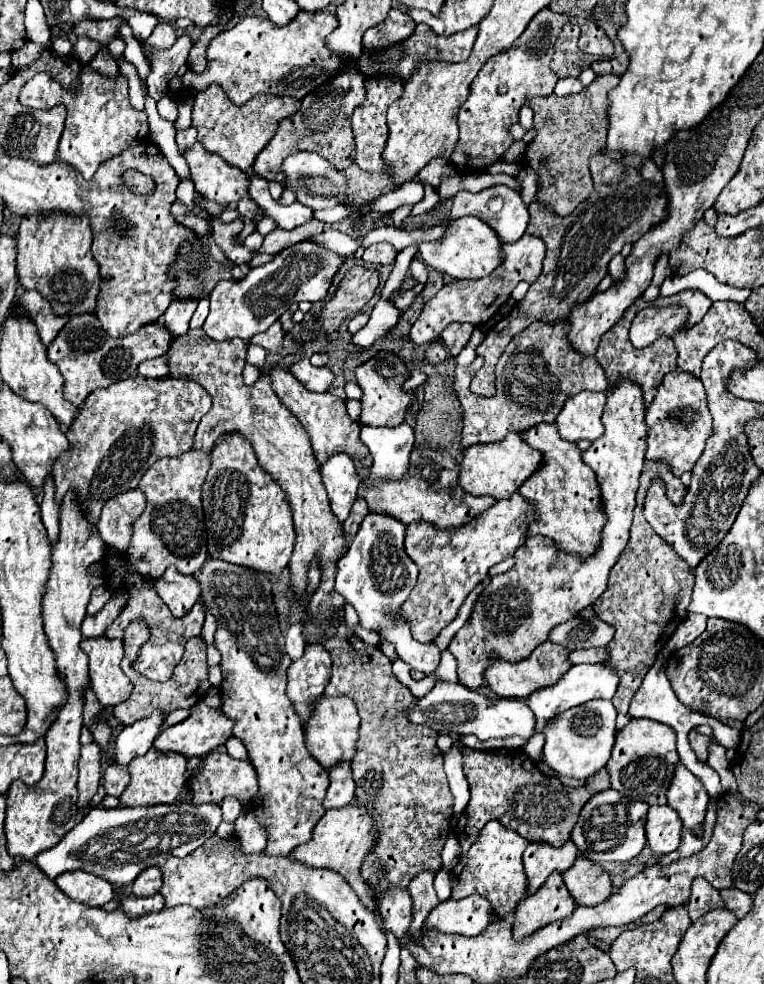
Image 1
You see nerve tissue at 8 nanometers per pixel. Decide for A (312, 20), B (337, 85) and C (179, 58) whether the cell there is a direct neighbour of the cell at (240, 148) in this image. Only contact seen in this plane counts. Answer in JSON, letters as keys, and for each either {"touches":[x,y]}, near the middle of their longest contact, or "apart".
{"A":{"touches":[250,98]},"B":{"touches":[275,133]},"C":"apart"}

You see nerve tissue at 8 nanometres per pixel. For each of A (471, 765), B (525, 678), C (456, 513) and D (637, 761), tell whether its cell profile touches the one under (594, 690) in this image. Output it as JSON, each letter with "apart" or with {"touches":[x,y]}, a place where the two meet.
{"A":"apart","B":{"touches":[550,685]},"C":"apart","D":"apart"}

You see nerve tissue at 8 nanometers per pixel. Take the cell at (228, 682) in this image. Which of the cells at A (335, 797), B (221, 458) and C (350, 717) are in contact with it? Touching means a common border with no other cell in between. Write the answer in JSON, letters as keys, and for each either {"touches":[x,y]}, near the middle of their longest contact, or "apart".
{"A":{"touches":[325,791]},"B":{"touches":[237,565]},"C":{"touches":[310,752]}}

